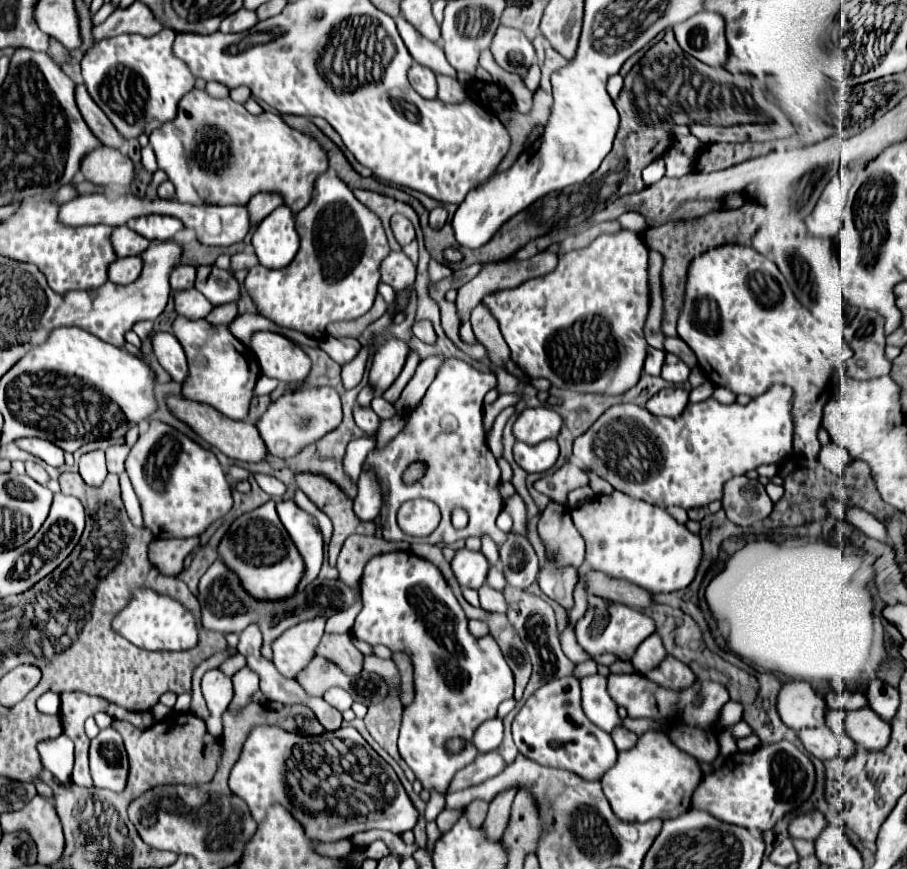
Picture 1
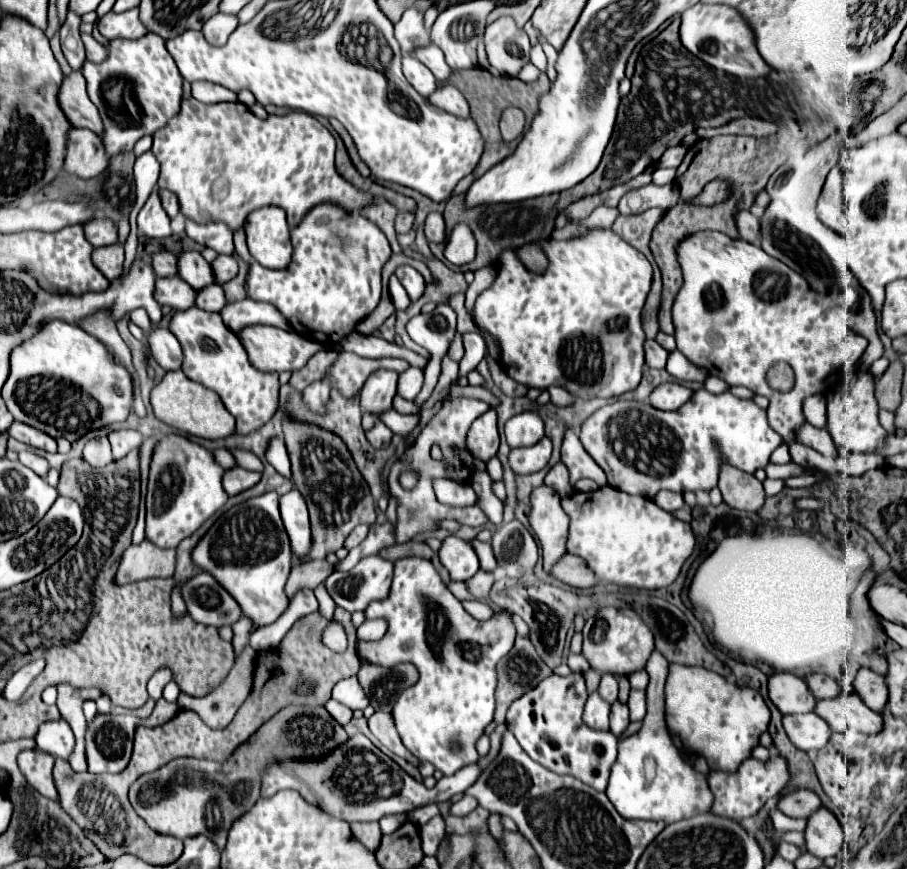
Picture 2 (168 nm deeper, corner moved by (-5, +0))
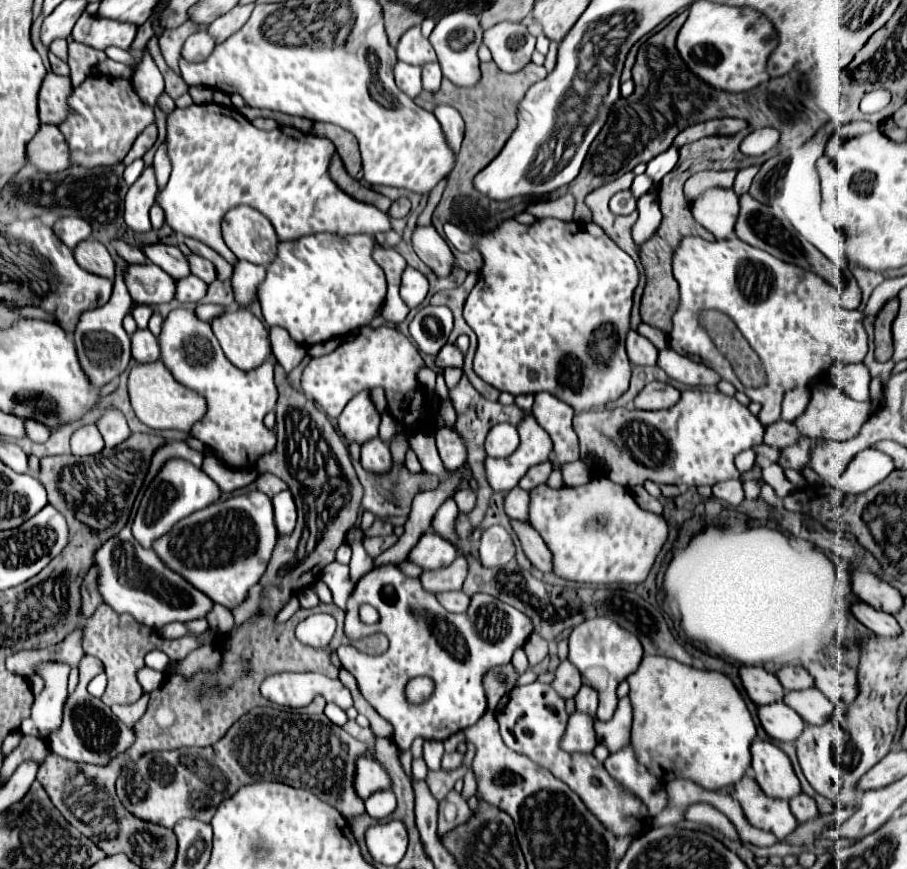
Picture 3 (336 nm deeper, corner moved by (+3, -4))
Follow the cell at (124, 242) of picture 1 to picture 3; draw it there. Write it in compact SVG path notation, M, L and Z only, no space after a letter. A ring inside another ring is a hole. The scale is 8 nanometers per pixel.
M64 216L64 218L56 220L52 230L70 248L74 248L78 242L90 238L90 234L92 234L88 222L84 222L82 218L76 218L76 216Z

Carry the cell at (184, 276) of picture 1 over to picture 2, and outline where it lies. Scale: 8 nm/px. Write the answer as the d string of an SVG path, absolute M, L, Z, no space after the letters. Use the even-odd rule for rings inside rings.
M172 252L152 254L152 266L154 266L154 272L156 272L160 278L178 276L178 258L176 258Z

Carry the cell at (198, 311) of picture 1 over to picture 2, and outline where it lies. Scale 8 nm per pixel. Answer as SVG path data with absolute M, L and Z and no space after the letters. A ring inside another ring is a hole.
M158 278L154 296L160 304L174 310L188 310L190 306L196 306L196 290L186 286L182 278Z

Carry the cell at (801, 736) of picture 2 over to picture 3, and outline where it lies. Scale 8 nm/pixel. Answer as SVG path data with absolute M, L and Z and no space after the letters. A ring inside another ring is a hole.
M782 702L758 706L758 720L770 738L782 742L794 742L806 726L804 720Z

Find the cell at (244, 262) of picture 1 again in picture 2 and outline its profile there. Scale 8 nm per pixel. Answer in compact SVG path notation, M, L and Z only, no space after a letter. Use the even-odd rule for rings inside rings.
M218 256L212 262L212 268L214 268L214 274L216 274L218 282L224 284L238 274L238 260L234 256Z

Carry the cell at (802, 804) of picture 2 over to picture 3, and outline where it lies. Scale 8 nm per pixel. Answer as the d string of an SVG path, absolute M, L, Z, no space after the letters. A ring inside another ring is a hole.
M754 740L750 754L754 780L768 796L790 800L794 794L802 792L788 756L776 744Z

